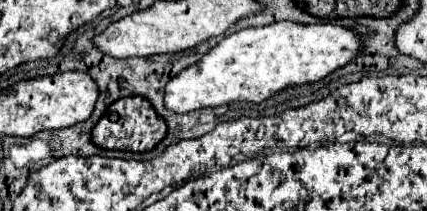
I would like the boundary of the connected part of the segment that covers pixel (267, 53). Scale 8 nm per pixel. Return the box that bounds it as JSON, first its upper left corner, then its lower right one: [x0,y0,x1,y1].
[165,21,361,113]

